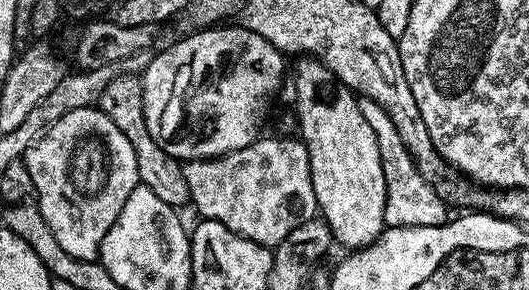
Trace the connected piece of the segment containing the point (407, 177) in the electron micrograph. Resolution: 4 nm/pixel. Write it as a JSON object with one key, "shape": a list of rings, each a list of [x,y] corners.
{"shape":[[[367,98],[358,103],[360,112],[368,124],[372,124],[372,132],[376,132],[376,144],[380,144],[380,164],[384,168],[384,184],[386,185],[386,203],[384,204],[384,220],[387,227],[400,226],[417,228],[419,226],[440,226],[447,221],[447,203],[434,191],[432,184],[424,180],[420,168],[404,140],[400,140],[400,132],[396,132],[396,124],[388,116],[388,112]]]}

